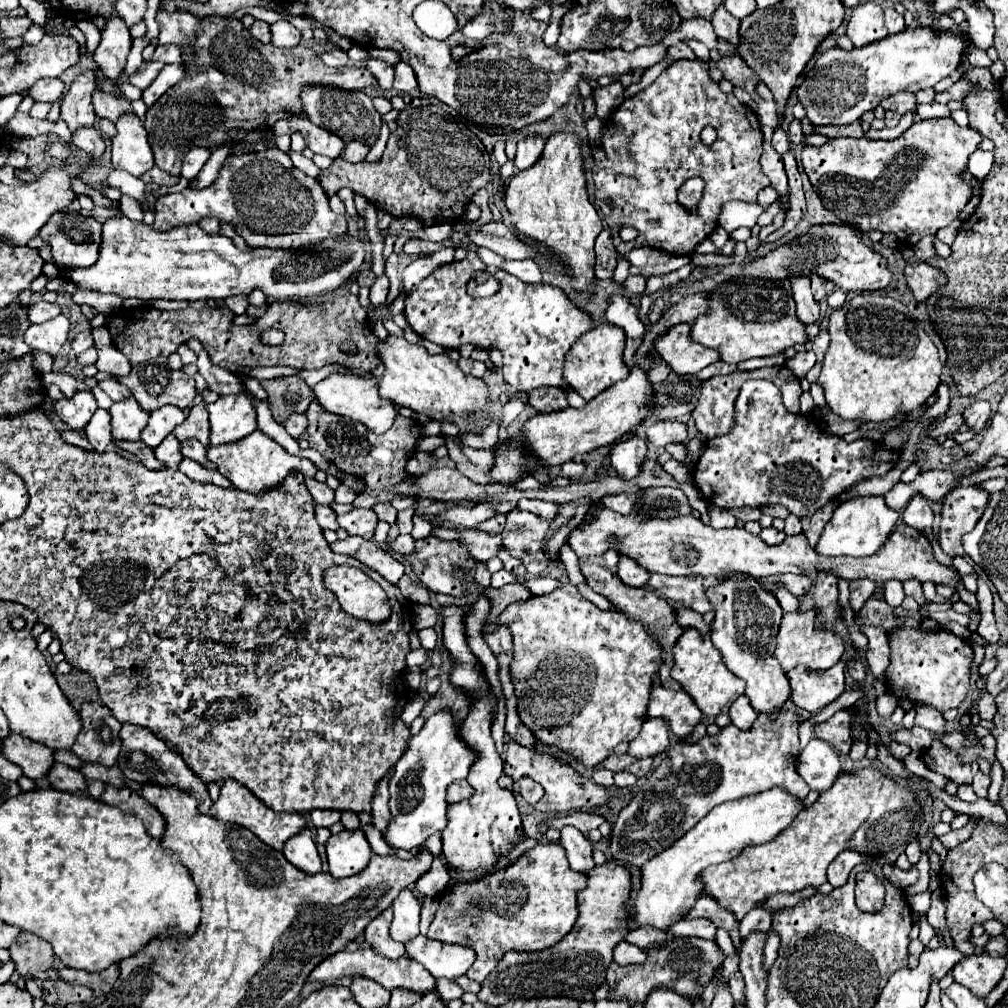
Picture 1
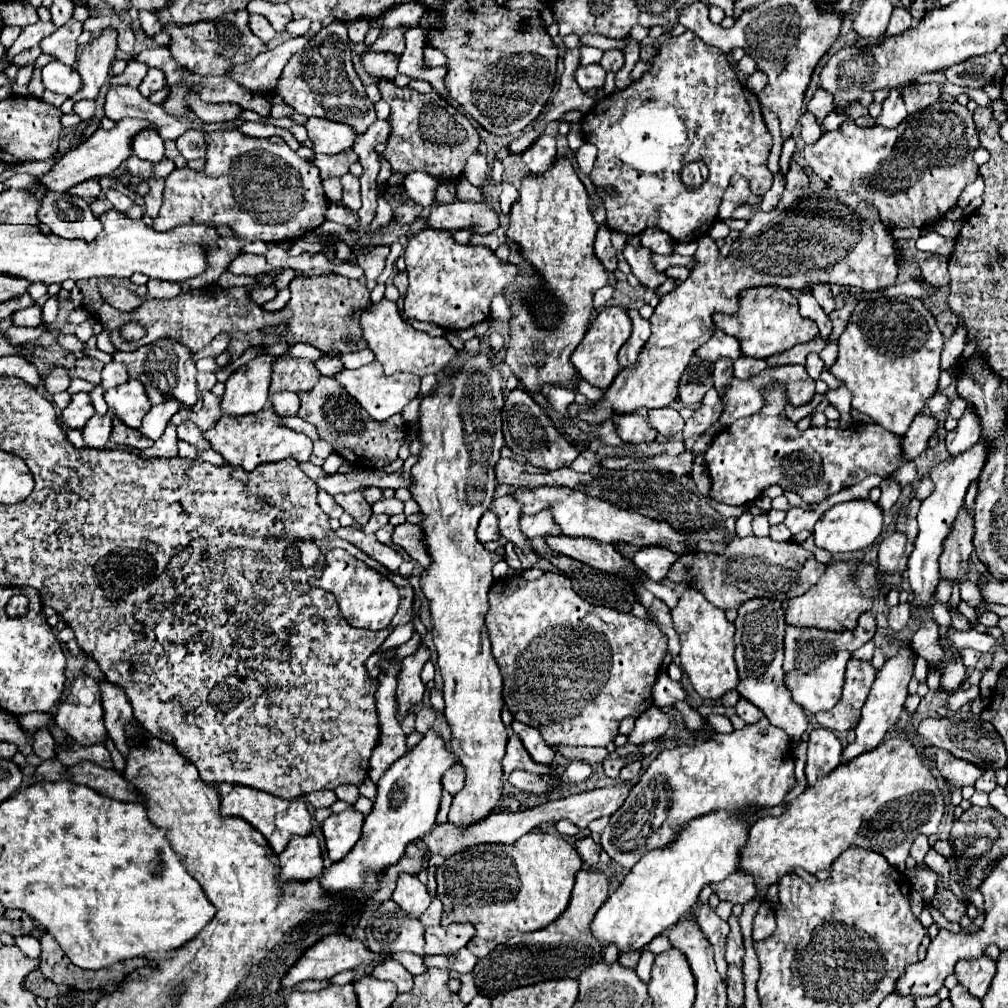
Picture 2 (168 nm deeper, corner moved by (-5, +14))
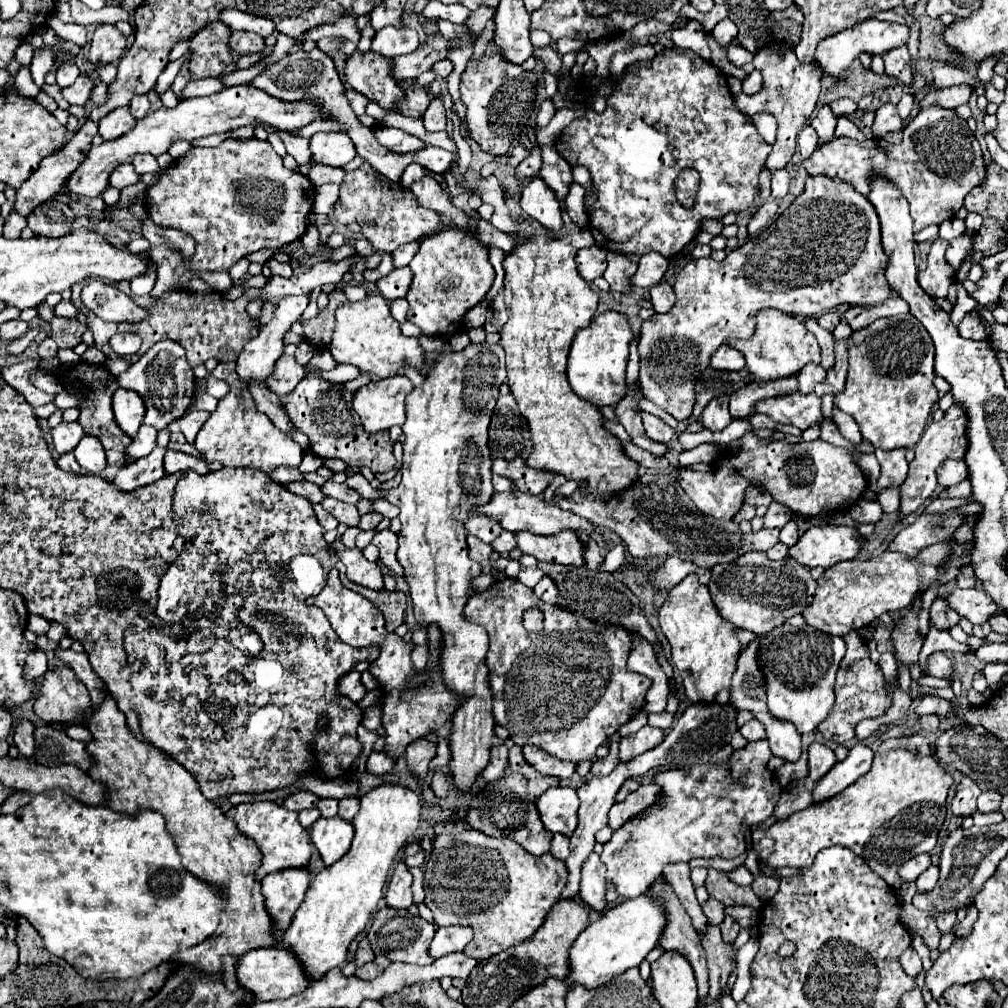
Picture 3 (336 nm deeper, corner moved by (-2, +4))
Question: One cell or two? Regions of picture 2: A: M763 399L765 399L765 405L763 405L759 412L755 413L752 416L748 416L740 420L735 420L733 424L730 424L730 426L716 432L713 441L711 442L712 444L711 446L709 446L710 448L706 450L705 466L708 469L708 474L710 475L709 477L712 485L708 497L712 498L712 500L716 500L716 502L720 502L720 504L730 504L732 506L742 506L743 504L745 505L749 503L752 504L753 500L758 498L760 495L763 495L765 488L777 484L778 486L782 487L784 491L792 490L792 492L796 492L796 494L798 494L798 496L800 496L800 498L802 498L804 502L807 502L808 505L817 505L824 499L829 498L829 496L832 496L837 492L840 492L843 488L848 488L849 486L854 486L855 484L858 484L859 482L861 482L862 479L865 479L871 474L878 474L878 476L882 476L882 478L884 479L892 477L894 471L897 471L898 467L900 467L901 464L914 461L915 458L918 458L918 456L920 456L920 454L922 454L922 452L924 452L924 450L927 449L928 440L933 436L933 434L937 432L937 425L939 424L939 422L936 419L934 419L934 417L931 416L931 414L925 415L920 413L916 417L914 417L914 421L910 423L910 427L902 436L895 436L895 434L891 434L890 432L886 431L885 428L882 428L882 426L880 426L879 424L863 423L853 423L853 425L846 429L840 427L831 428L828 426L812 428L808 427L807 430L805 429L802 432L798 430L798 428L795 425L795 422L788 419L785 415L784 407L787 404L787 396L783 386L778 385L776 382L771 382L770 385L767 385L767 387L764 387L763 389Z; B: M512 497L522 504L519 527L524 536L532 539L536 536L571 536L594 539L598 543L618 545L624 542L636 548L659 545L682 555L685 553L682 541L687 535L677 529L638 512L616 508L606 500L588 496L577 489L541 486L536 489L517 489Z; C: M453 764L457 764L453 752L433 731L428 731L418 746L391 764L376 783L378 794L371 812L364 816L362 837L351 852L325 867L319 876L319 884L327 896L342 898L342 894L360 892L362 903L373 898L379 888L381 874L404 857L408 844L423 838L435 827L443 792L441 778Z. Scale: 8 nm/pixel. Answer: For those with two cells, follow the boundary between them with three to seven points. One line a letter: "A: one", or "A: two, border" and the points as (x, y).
A: two, border (901, 436), (901, 456), (906, 461)
B: two, border (521, 517), (527, 514), (533, 515), (546, 508), (561, 534)
C: one

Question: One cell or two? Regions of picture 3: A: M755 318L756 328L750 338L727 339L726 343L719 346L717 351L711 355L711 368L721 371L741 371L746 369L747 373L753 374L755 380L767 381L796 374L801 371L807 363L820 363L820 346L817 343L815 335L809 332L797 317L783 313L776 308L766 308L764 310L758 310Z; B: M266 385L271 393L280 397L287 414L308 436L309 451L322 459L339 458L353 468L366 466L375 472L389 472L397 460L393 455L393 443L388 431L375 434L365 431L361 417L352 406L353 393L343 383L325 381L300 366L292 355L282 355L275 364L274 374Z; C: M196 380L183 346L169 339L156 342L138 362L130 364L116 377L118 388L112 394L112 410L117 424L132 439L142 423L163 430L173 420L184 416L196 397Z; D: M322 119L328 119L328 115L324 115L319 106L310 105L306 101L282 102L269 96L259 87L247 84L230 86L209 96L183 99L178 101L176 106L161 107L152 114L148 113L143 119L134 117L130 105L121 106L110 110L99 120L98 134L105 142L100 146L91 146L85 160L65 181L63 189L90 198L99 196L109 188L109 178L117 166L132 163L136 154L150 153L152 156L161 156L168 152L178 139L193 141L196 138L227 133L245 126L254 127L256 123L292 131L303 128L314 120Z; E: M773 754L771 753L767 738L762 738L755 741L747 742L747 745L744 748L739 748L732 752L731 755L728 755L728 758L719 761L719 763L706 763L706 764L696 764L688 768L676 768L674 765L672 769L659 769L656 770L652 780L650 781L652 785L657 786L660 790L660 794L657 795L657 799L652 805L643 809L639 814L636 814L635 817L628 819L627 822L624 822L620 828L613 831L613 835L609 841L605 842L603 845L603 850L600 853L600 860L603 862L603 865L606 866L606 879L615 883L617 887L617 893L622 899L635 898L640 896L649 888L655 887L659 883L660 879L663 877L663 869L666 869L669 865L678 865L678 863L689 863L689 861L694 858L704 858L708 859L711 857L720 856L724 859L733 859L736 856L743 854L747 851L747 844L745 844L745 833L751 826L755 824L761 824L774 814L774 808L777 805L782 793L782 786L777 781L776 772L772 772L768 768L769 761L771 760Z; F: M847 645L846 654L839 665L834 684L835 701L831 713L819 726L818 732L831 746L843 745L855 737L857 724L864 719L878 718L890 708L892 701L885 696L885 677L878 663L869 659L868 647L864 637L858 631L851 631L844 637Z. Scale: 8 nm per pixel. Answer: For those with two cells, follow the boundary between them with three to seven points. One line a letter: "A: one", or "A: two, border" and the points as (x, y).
A: two, border (725, 343), (742, 354), (746, 368)
B: two, border (308, 371), (290, 392), (280, 397)
C: two, border (118, 387), (134, 389), (138, 393), (144, 403), (143, 422)
D: two, border (138, 119), (129, 131), (105, 141)
E: one
F: one

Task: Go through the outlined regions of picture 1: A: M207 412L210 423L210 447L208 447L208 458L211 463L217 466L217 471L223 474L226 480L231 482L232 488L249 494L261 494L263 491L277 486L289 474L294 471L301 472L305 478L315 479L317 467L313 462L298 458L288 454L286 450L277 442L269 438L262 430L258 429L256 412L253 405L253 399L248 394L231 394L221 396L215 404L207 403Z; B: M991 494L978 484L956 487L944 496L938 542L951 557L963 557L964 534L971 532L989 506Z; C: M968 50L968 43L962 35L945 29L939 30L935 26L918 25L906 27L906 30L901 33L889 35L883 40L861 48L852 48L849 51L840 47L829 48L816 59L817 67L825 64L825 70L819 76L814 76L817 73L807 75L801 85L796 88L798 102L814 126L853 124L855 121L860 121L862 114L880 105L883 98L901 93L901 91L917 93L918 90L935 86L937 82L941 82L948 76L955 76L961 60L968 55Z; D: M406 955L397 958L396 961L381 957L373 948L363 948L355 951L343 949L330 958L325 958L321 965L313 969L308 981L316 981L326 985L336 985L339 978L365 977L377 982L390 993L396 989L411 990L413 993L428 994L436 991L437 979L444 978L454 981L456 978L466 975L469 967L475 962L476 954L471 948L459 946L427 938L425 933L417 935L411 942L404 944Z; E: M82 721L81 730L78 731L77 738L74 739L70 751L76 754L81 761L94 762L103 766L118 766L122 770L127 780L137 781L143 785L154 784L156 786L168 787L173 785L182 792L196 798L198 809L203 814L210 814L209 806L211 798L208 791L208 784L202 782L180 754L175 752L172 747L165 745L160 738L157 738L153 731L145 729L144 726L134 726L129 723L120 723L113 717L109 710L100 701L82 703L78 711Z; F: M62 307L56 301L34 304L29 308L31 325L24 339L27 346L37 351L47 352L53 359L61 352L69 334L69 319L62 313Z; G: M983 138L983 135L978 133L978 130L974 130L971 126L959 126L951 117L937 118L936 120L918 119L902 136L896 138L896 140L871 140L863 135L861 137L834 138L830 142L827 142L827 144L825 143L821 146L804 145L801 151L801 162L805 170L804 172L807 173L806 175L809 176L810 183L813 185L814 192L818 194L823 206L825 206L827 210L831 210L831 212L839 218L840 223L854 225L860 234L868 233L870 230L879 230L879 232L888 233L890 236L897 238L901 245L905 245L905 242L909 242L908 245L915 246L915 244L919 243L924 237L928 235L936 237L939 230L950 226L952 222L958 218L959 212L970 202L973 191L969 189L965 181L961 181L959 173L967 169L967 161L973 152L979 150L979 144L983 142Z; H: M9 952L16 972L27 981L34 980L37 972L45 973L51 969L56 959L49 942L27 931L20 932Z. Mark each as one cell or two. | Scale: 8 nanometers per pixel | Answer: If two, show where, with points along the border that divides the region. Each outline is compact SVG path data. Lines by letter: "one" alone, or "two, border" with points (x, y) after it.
A: two, border (257, 429), (236, 441), (210, 447)
B: one
C: one
D: two, border (406, 955), (418, 961), (436, 979)
E: two, border (121, 724), (119, 727), (121, 746), (120, 754), (117, 758), (118, 765)
F: two, border (62, 313), (50, 319), (32, 323)
G: one
H: one

